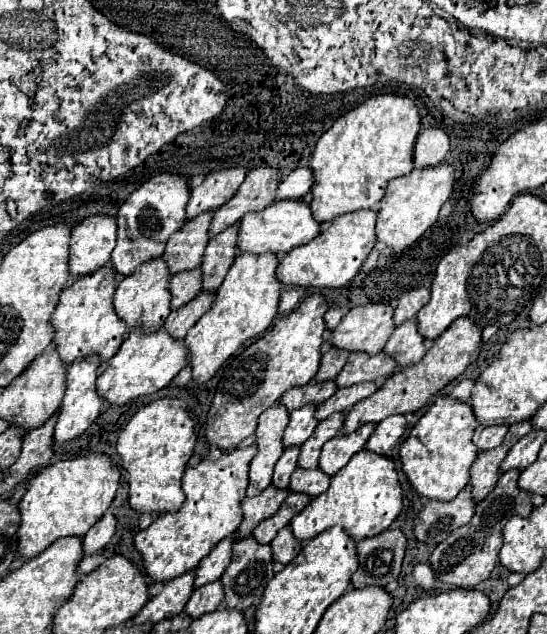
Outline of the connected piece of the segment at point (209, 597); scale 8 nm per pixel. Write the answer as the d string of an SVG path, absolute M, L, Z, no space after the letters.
M220 580L210 582L210 584L202 586L200 590L192 592L192 596L184 608L184 614L188 614L190 618L200 618L202 614L214 612L220 606L222 598L224 598L224 592L222 592Z

